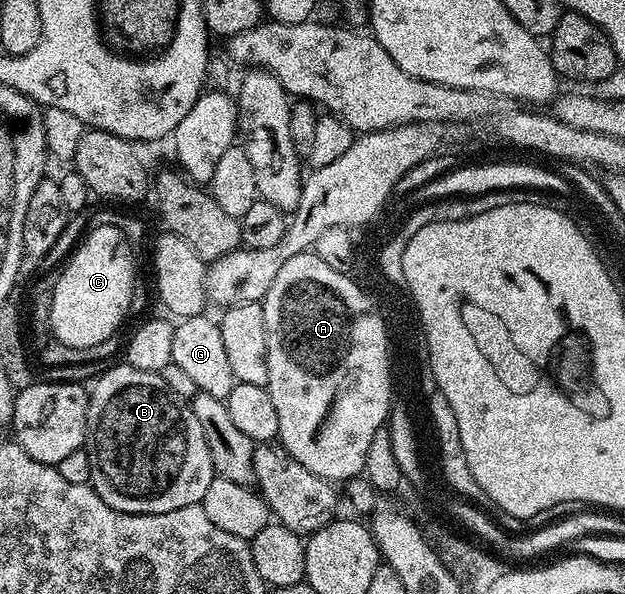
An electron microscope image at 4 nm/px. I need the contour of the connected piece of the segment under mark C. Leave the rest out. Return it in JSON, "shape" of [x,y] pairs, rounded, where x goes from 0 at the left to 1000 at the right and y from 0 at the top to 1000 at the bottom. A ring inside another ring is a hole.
{"shape":[[[152,379],[146,382],[147,389],[133,402],[133,411],[126,416],[126,424],[109,439],[101,449],[101,458],[93,458],[88,471],[88,485],[82,495],[82,561],[85,569],[98,574],[98,581],[110,581],[117,588],[136,588],[149,581],[162,581],[179,569],[178,562],[197,544],[197,535],[203,530],[203,522],[210,517],[210,502],[216,497],[216,428],[218,424],[208,412],[192,382],[184,379]]]}

